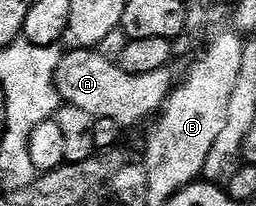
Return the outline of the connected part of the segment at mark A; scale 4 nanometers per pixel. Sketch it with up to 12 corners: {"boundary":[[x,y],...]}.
{"boundary":[[94,49],[58,58],[59,98],[118,127],[157,114],[172,80]]}

